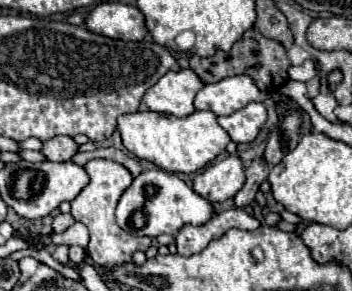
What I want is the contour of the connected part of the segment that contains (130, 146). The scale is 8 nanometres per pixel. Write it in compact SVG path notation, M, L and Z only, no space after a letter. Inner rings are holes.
M136 111L136 113L126 113L118 117L118 131L122 133L122 143L124 147L134 153L138 159L152 161L164 171L170 173L196 173L198 169L206 167L210 161L214 161L220 153L226 151L226 145L230 143L230 135L218 125L216 115L212 111L194 111L188 117L174 117L174 115L164 115L156 111Z

